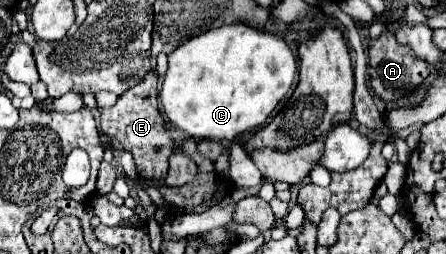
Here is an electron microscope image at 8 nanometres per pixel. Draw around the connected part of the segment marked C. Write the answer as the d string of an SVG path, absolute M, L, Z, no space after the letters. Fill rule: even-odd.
M243 23L221 25L179 45L169 55L169 69L161 85L163 113L173 127L179 127L195 139L231 141L237 135L261 127L267 121L279 101L289 93L295 81L295 73L297 59L283 37L247 27Z

